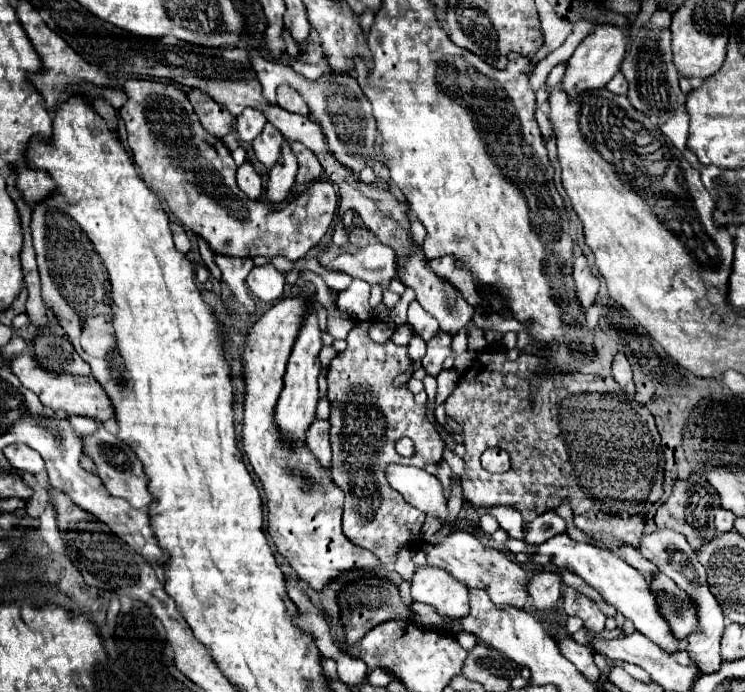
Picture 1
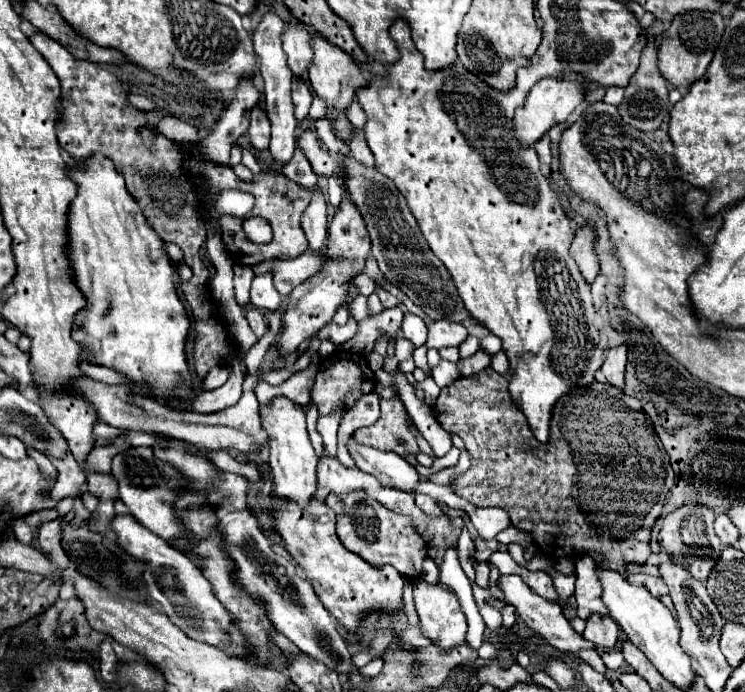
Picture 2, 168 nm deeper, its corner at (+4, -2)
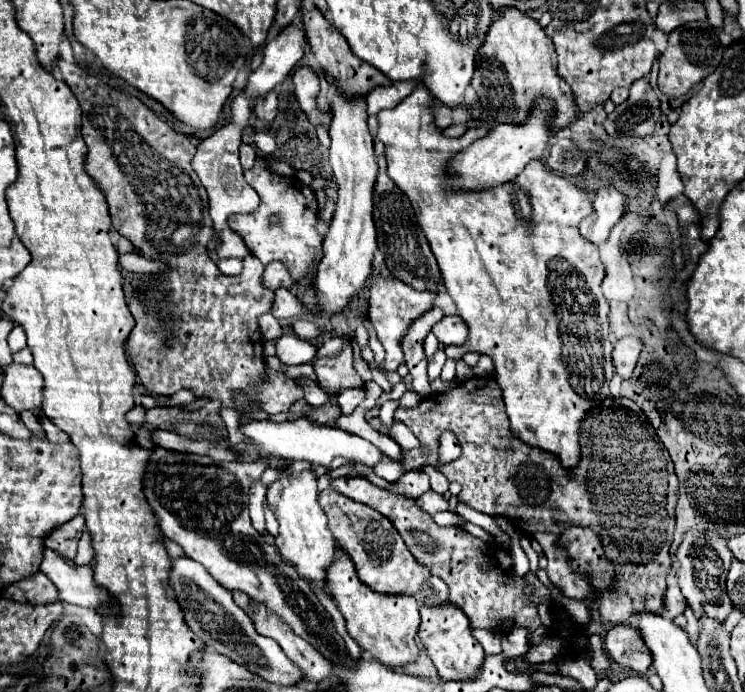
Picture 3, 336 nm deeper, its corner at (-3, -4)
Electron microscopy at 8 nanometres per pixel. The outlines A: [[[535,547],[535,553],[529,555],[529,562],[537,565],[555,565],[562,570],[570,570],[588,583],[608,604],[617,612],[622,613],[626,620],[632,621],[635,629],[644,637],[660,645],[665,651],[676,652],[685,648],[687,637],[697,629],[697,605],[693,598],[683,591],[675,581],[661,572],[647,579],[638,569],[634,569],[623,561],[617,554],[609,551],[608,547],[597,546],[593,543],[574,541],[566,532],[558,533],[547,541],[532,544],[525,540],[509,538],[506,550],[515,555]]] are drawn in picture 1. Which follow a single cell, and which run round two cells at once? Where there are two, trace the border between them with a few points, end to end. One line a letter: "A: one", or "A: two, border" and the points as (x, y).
A: two, border (648, 579), (650, 593), (654, 597), (659, 614), (670, 628), (670, 632), (684, 643)

